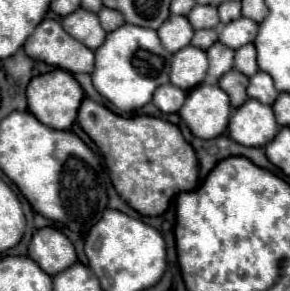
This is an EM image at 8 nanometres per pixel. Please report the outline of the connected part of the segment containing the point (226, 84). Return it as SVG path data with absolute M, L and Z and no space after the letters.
M234 69L230 73L226 73L226 77L222 77L218 81L218 85L228 93L228 97L232 101L232 107L240 107L248 99L248 95L246 95L248 77L238 73L238 71L234 71Z

